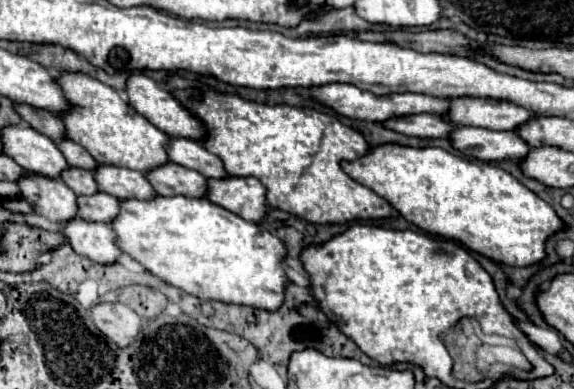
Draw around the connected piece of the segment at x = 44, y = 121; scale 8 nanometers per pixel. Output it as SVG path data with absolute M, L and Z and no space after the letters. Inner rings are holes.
M17 104L17 112L21 114L21 118L31 126L35 128L37 132L49 136L51 140L59 142L59 140L65 140L65 124L59 116L53 116L51 112L45 112L41 108L33 108L33 106L27 106L27 104Z

